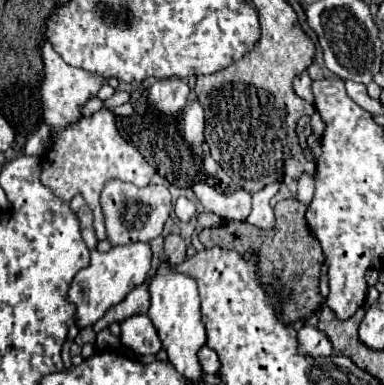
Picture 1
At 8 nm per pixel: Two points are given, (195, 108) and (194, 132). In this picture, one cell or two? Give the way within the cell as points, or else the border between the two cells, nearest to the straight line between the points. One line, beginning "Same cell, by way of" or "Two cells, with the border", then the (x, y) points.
Same cell, by way of (193, 120)

